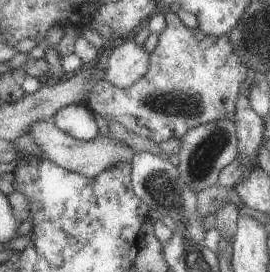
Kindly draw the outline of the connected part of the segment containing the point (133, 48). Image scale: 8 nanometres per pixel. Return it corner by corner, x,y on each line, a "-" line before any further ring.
129,39
117,45
104,62
104,80
113,86
128,87
140,79
150,67
150,53
145,45
139,45

